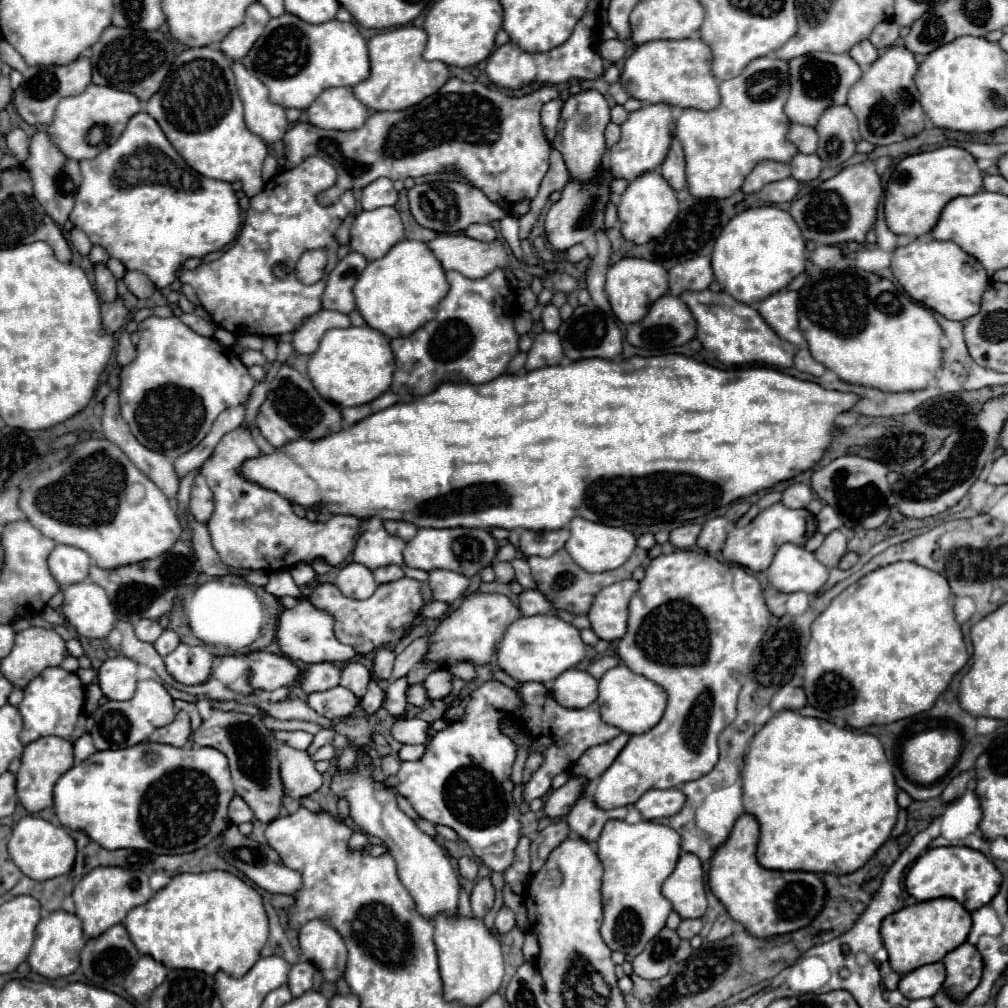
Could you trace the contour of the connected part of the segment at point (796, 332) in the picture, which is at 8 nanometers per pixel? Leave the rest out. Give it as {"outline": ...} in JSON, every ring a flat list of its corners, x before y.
{"outline":[[778,291,758,303,760,315,766,323,788,343,802,345,806,343,802,331,798,329,798,293,796,291]]}

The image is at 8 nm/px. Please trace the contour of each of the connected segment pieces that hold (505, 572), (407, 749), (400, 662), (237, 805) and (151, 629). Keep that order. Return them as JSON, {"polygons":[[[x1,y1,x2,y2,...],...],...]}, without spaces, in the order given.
{"polygons":[[[494,563,494,573,498,583,510,583,514,579,514,569,510,563]],[[404,745,398,755,402,761,416,761,424,755,424,751,426,751,426,745]],[[426,637,414,639,414,641,396,657,396,663,394,663,394,669,392,669,392,679,404,677,404,675,422,659,424,651,426,651]],[[238,795,232,797,232,803,228,805,228,817,232,823,240,825,240,823,246,823,246,821,252,821,252,809,244,803,244,799,240,799]],[[140,619,136,623,136,637,142,639,142,641,146,641,146,643,154,643,162,635,162,631,164,629,154,619]]]}

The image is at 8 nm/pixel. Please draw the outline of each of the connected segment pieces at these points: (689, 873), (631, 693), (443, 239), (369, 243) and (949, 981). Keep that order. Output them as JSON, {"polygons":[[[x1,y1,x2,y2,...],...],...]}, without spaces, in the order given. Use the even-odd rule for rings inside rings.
{"polygons":[[[682,853,676,869,664,881,662,893,682,919,702,917,708,902,700,859,692,853]],[[624,663,606,671,604,677,598,681,596,703,600,705,602,719,608,725,614,725,628,735,650,731,662,719,666,701,668,699,664,695,664,689,658,683,652,683,650,679,644,679,644,675,636,675,632,669,624,667]],[[438,235,428,243,446,271,454,269,470,279,490,275,494,269,506,269,506,247,494,239,490,243,472,239,468,235]],[[378,207,356,215,350,235,352,249,376,261,404,239,404,225,394,207]],[[964,941,960,947,952,949,942,961,946,965,946,993,956,1001,962,1001,980,983,982,957,974,945]]]}

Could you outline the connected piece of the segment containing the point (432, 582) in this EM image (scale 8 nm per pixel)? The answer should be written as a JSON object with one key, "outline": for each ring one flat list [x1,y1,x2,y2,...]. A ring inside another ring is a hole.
{"outline":[[434,569,428,573,428,585,432,589,432,597,436,601,444,603,454,603,466,593,468,579,456,571,446,571,446,569]]}

